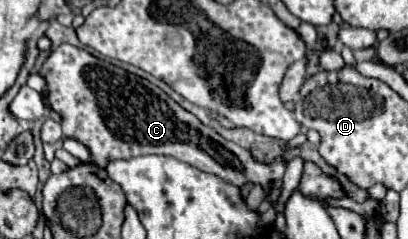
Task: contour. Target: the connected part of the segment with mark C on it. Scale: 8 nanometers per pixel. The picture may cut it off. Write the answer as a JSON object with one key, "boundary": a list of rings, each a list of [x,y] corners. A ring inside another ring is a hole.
{"boundary":[[[60,44],[50,50],[38,74],[46,80],[46,104],[62,116],[64,136],[84,142],[90,148],[92,164],[104,168],[110,158],[164,154],[214,174],[238,188],[246,182],[258,184],[266,190],[266,200],[272,206],[278,202],[284,176],[282,162],[268,166],[254,162],[248,150],[218,136],[148,80],[108,64],[72,44]]]}

